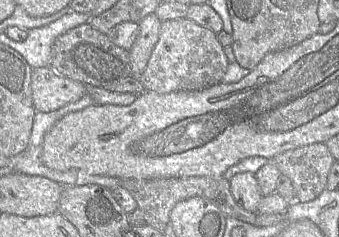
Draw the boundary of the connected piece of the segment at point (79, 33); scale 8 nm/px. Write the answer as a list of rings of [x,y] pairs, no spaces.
[[[89,23],[76,26],[55,39],[50,67],[61,76],[105,90],[108,85],[132,76],[129,52],[112,43],[106,34]]]

